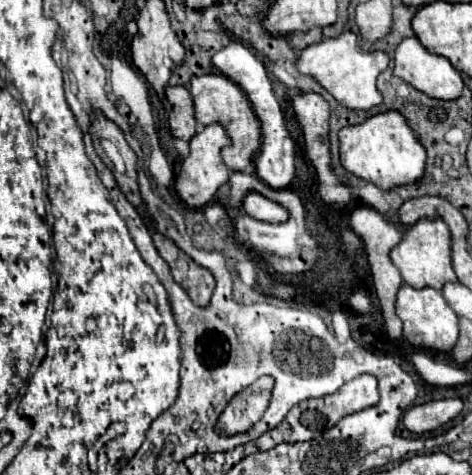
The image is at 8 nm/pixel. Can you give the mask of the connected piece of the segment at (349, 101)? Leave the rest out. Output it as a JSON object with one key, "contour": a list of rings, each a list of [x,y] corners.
{"contour":[[[345,30],[337,38],[321,40],[319,44],[307,46],[299,60],[297,68],[303,74],[313,76],[341,106],[351,110],[369,110],[383,102],[381,92],[377,90],[377,76],[387,68],[389,56],[385,52],[363,52],[359,48],[357,36],[351,30]]]}

